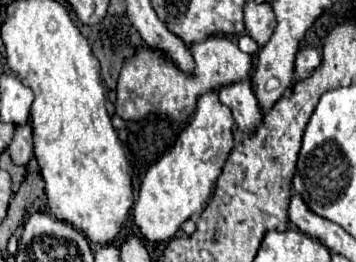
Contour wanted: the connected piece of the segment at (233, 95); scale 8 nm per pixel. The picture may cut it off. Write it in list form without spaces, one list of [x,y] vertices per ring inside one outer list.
[[[236,82],[228,86],[220,86],[216,88],[216,92],[218,92],[220,102],[232,110],[232,116],[240,132],[250,134],[258,128],[258,124],[262,122],[262,116],[258,110],[256,96],[250,88],[250,82]]]

